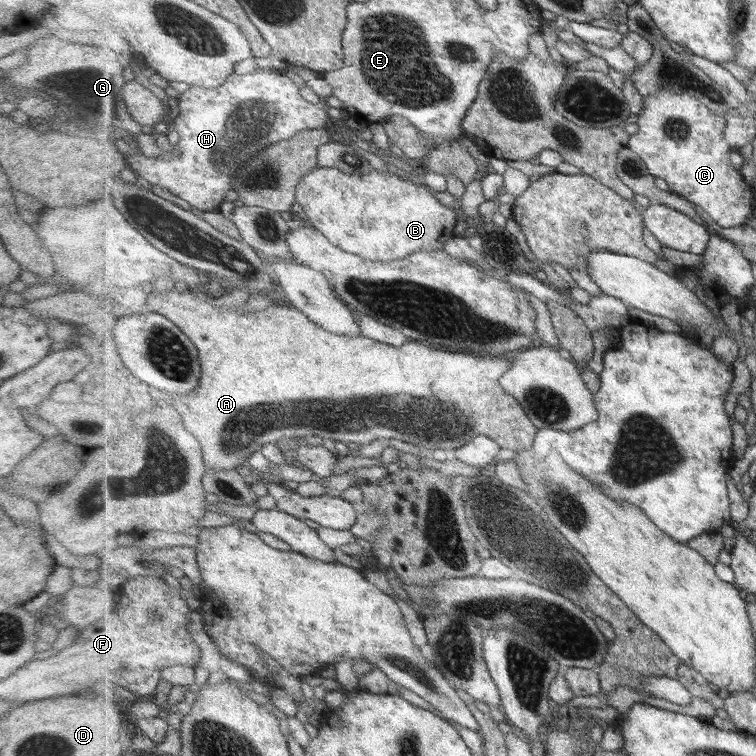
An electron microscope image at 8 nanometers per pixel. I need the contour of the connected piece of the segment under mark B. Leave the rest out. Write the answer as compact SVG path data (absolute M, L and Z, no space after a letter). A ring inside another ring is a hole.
M319 166L312 174L305 176L296 191L296 202L302 208L302 211L306 214L307 218L310 220L313 227L320 230L325 236L327 236L330 242L333 242L334 246L340 247L344 252L350 254L360 255L363 259L368 261L383 261L386 263L395 262L401 258L401 260L411 256L413 252L419 251L435 251L443 250L445 244L455 238L457 222L457 212L453 212L454 207L447 208L443 206L428 188L423 188L423 186L417 186L413 182L403 180L400 176L394 176L388 172L376 172L374 170L369 176L361 176L355 174L344 174L341 170L336 168L327 168Z

